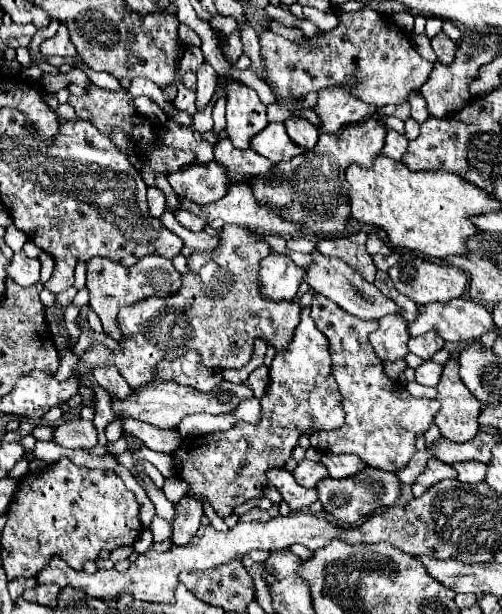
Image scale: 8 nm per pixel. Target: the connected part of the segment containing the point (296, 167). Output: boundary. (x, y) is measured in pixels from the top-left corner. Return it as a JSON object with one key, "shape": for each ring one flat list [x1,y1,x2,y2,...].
{"shape":[[369,118,349,124,335,134,323,132,313,150,303,152,289,162,273,164,269,176,253,176,247,180,247,186,253,190,257,200,265,200,265,204,273,204,273,208,285,208,285,212,289,212,289,220,293,220,293,224,301,224,301,234,339,234,347,228,351,218,345,170,351,164,369,168,385,144,385,130,387,128,379,120]]}

